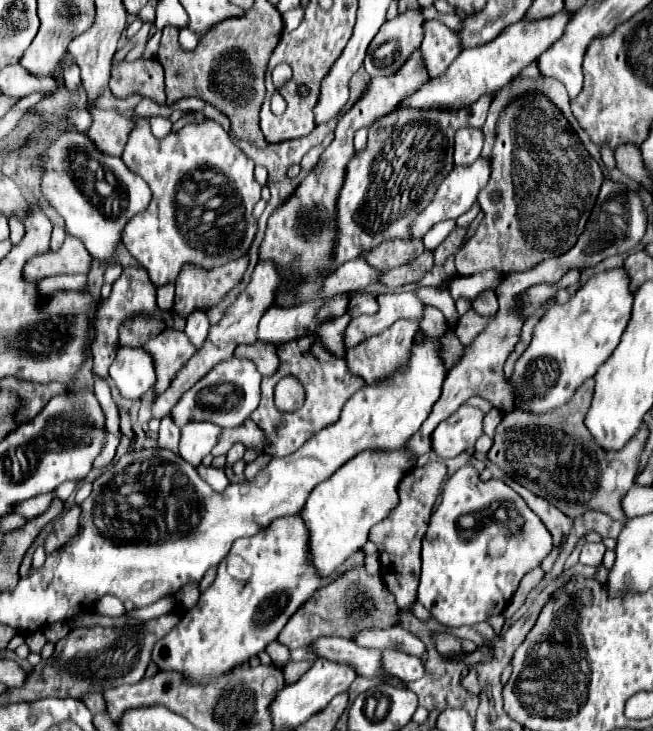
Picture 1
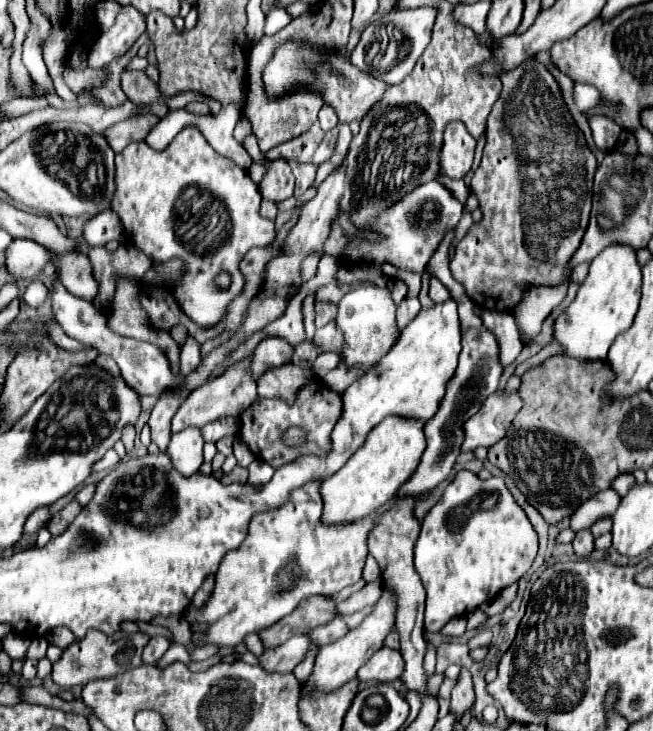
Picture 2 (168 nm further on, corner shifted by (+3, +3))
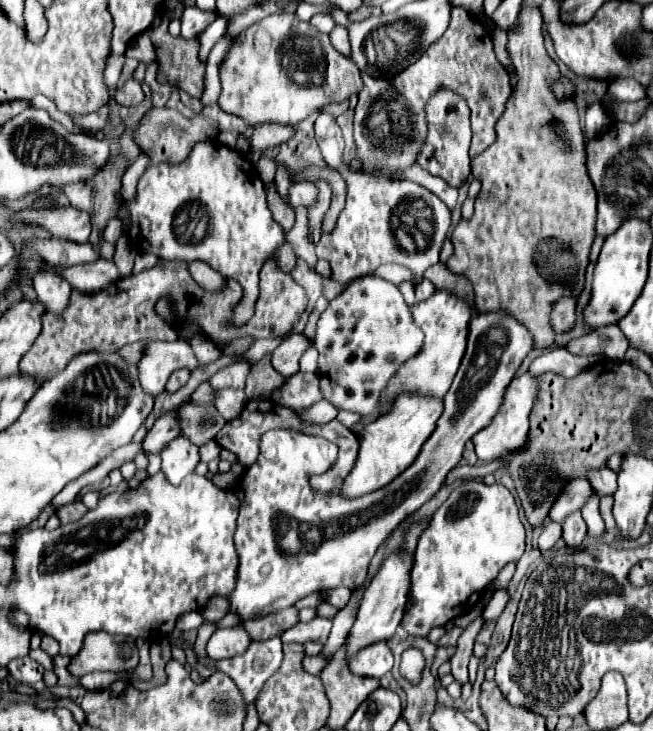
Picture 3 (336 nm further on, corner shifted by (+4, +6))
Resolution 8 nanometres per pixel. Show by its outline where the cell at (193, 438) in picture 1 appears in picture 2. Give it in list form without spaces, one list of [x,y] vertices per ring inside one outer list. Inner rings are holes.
[[[188,427],[188,431],[180,431],[180,433],[172,435],[166,453],[172,457],[174,467],[182,475],[188,477],[188,475],[196,473],[204,461],[202,447],[204,447],[204,439],[202,439],[200,429]]]

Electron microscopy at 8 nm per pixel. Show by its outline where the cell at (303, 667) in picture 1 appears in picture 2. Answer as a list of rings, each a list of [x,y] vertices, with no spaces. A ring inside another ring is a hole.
[[[310,653],[304,661],[300,661],[296,667],[294,667],[294,677],[300,681],[300,683],[304,683],[306,679],[308,679],[308,675],[312,673],[312,667],[314,667],[314,657],[316,657],[316,653]]]

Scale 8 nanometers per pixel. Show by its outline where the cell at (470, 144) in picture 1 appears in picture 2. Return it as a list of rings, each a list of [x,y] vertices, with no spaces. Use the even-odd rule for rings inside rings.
[[[452,121],[446,125],[444,131],[444,147],[440,153],[440,169],[450,179],[462,179],[474,159],[476,139],[460,121]]]

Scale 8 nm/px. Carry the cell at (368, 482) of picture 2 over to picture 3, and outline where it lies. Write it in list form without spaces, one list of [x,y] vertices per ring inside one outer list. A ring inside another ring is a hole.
[[[403,392],[401,396],[397,396],[393,402],[393,410],[389,414],[365,426],[363,430],[365,434],[361,434],[359,438],[361,448],[359,448],[357,462],[351,474],[345,478],[341,494],[343,496],[365,496],[369,492],[375,492],[387,486],[391,480],[395,480],[417,458],[421,446],[435,430],[435,424],[441,414],[443,414],[441,398],[423,396],[417,392]]]

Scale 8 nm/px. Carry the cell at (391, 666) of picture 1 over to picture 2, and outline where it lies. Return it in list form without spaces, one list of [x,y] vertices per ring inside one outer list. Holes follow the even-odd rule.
[[[380,647],[380,651],[376,651],[364,667],[360,667],[358,679],[392,683],[392,681],[400,679],[400,671],[404,671],[404,659],[402,659],[400,651],[390,649],[390,647]]]

